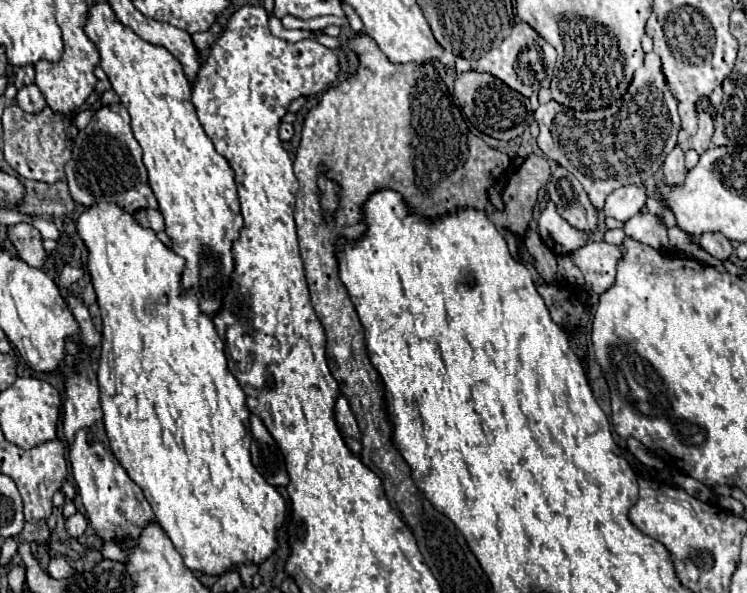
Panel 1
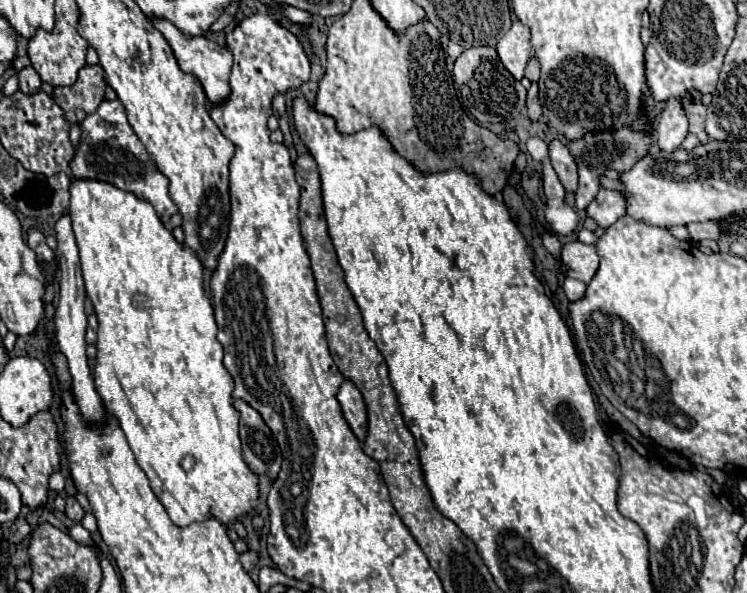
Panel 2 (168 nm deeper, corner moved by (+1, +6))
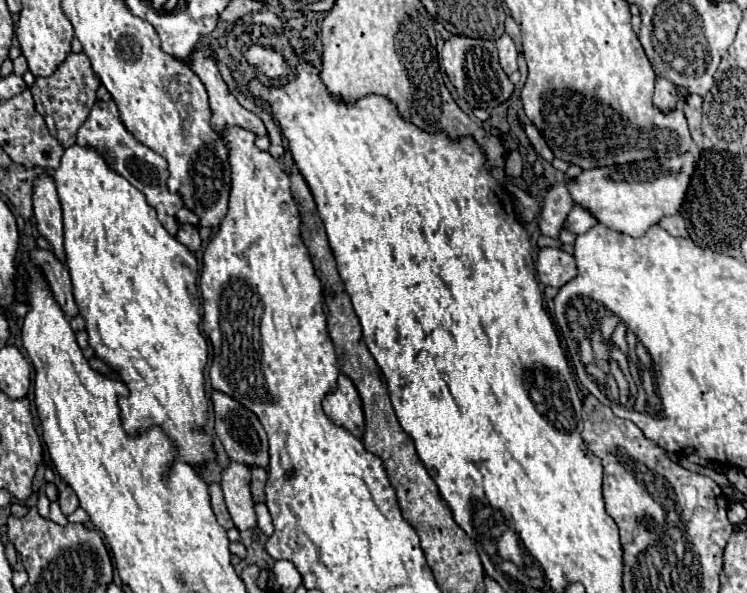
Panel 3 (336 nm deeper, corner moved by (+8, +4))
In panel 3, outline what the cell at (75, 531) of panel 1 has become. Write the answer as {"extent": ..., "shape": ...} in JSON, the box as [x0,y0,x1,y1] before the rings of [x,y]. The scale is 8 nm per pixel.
{"extent":[58,488,78,516],"shape":[[[72,488],[62,490],[58,502],[60,502],[60,508],[62,508],[62,514],[64,514],[64,516],[70,516],[70,514],[78,508],[78,498],[76,498],[76,494],[74,494]]]}

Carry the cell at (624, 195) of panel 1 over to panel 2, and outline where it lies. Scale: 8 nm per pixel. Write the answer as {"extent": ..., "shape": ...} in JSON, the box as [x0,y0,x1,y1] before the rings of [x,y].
{"extent":[585,190,625,228],"shape":[[[599,190],[591,204],[585,208],[587,216],[595,220],[599,228],[611,226],[615,220],[625,216],[623,212],[623,196],[615,190]]]}

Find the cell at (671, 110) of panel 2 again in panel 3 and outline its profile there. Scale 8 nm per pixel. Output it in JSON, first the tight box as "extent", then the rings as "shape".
{"extent":[654,78,676,112],"shape":[[[656,78],[656,92],[654,92],[654,106],[660,112],[672,112],[676,108],[676,88],[666,78]]]}

